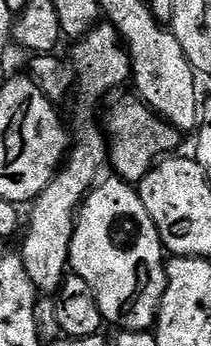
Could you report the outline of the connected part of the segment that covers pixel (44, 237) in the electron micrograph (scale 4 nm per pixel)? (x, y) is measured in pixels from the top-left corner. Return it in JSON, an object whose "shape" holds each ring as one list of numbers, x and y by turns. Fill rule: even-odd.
{"shape":[[100,23,84,37,78,38,71,49,70,68,73,70,73,81,79,85,79,98,75,101,75,129,73,125,73,144,59,170,50,183,35,198,31,209,31,222,26,222,27,238,23,241,21,256,25,263,25,271,29,271,29,279,35,284,36,290,43,295,58,294,63,286,63,278,68,276,71,263,71,240,75,234,75,222,77,214,93,186,100,180,99,168,106,166,109,161,109,141,104,130,99,130,99,125,94,121,95,108,103,101,106,93,111,93,114,89,119,89,123,84,132,80,131,56,127,53,127,47,123,43,123,37,110,23]]}

